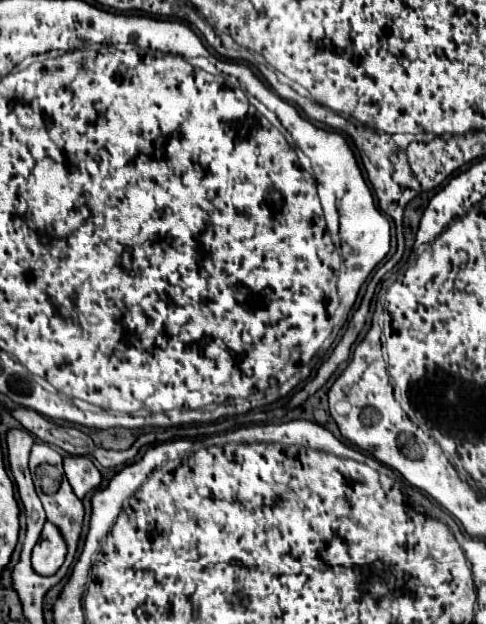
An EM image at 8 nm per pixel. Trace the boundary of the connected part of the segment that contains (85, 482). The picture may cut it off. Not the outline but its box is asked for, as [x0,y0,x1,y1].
[63,455,101,499]

